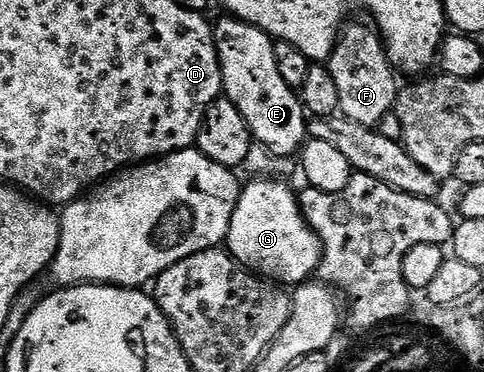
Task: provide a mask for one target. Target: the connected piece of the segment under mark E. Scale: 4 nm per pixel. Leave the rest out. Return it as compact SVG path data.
M223 18L214 23L223 94L234 101L238 113L246 117L255 142L283 159L295 156L309 138L310 119L299 94L282 78L274 57L276 43L271 35L246 21Z

